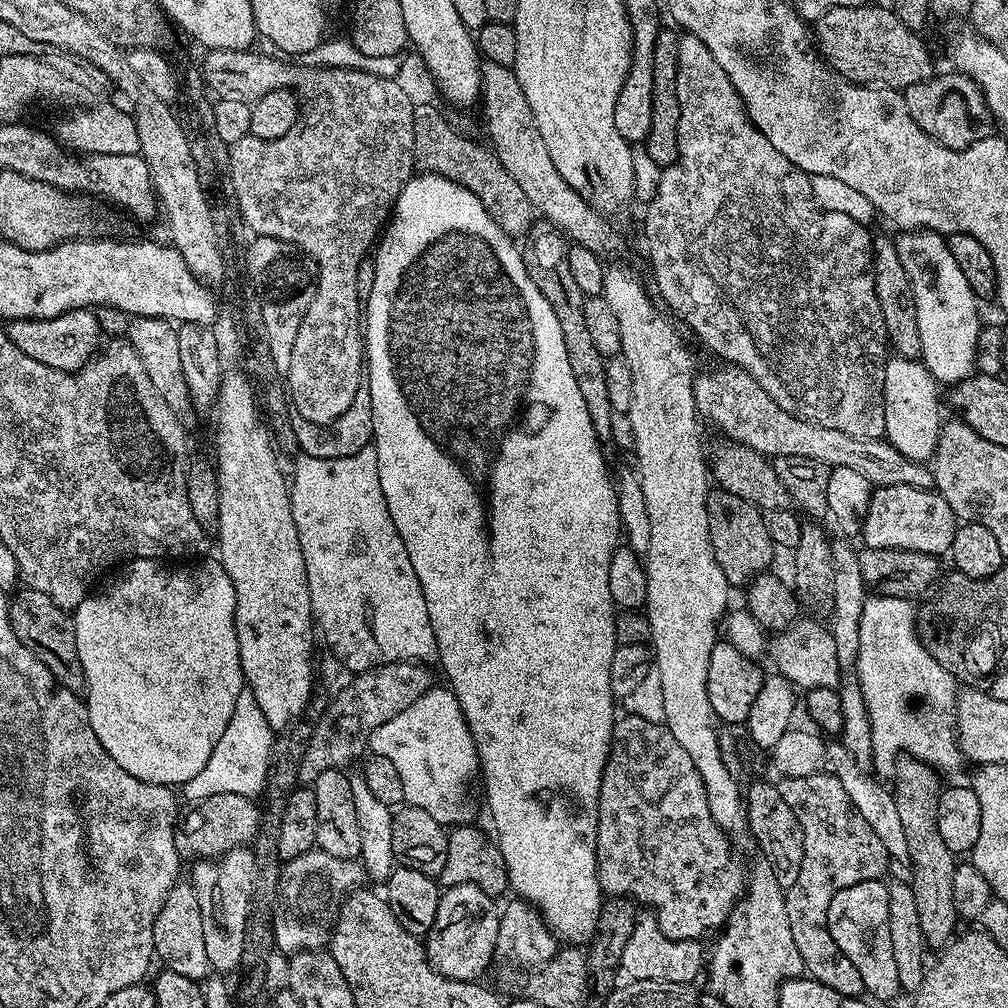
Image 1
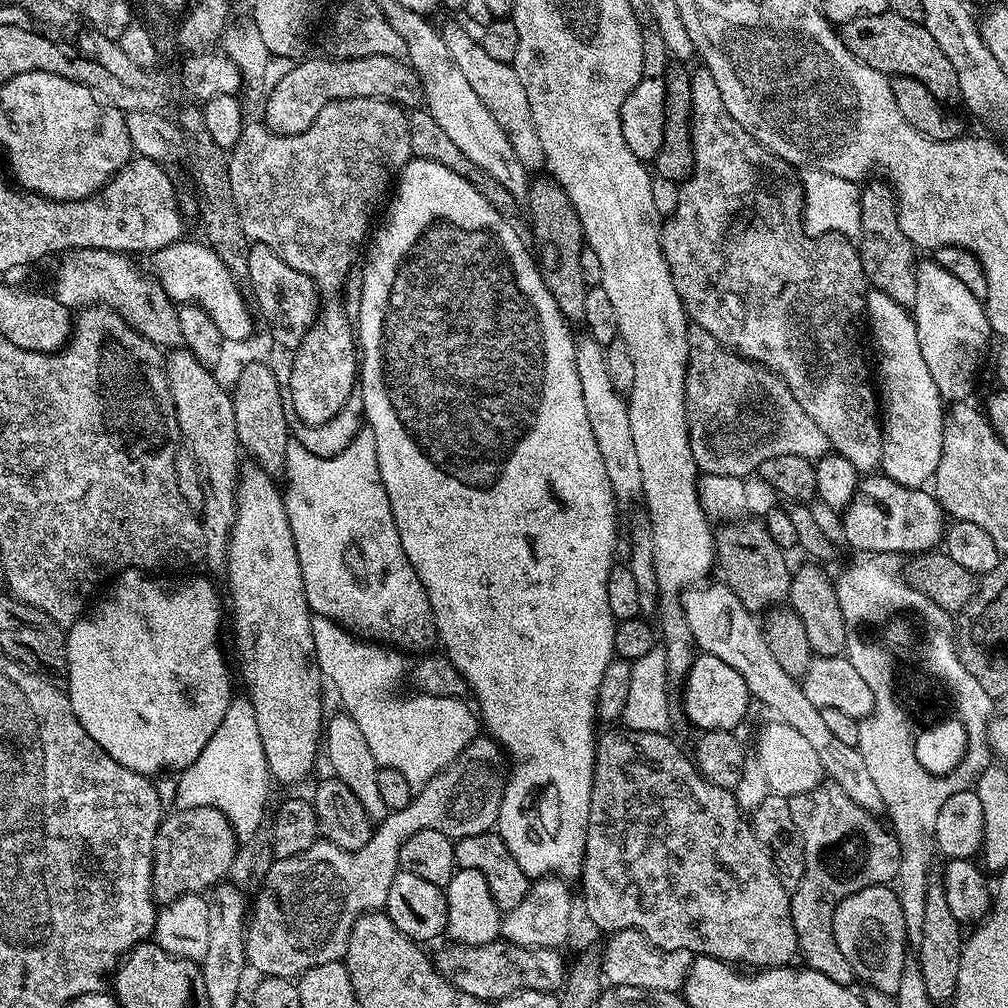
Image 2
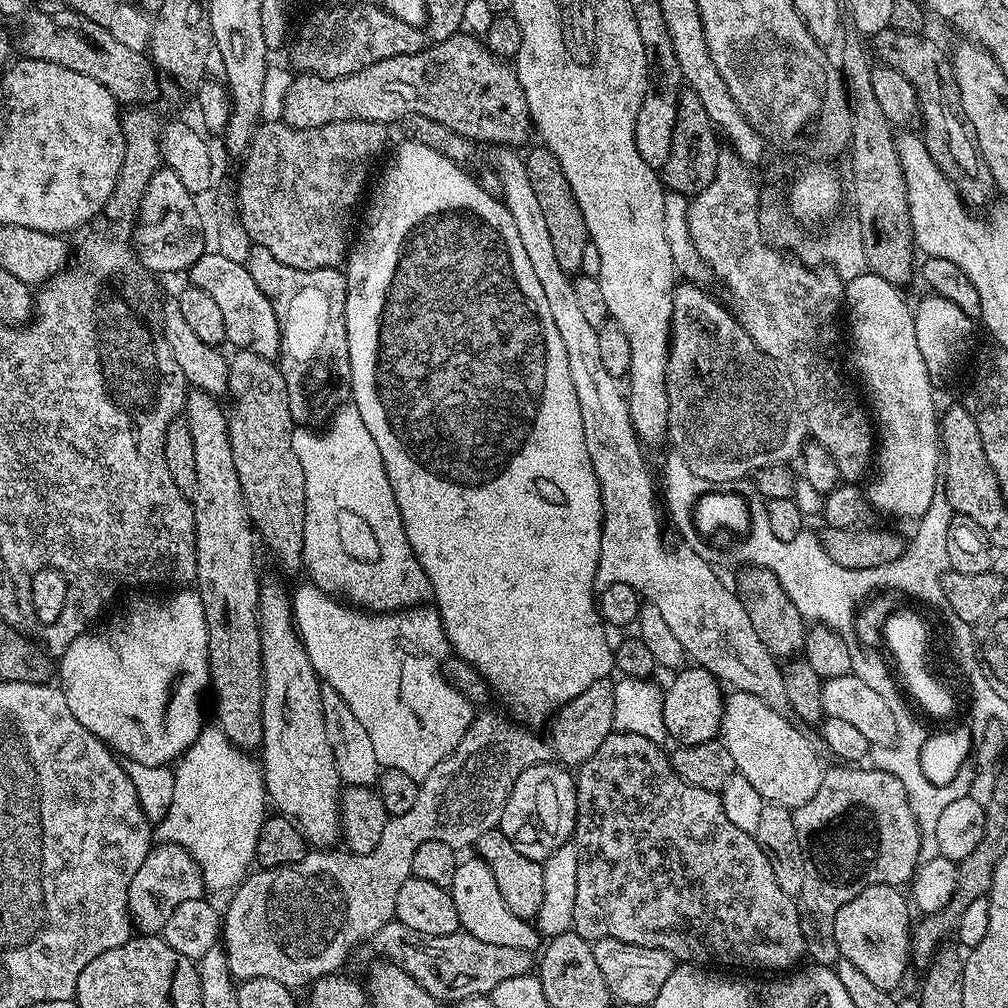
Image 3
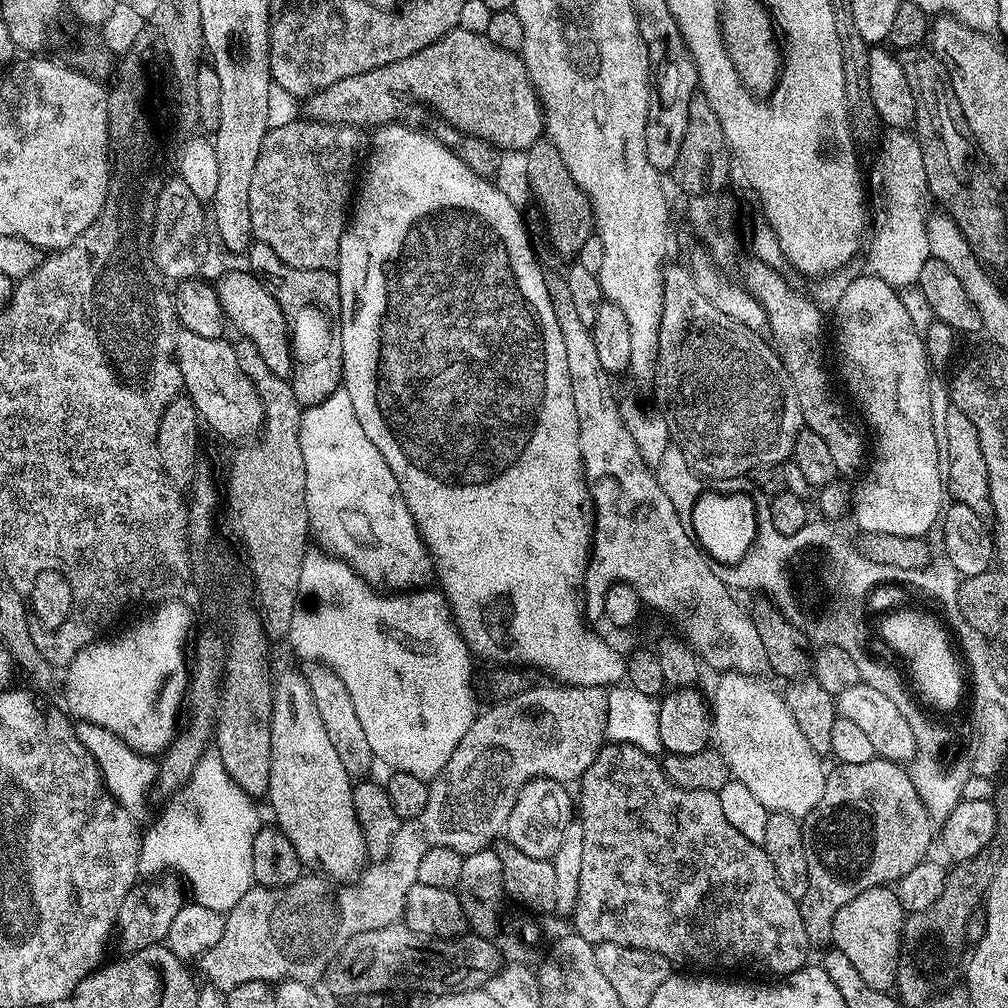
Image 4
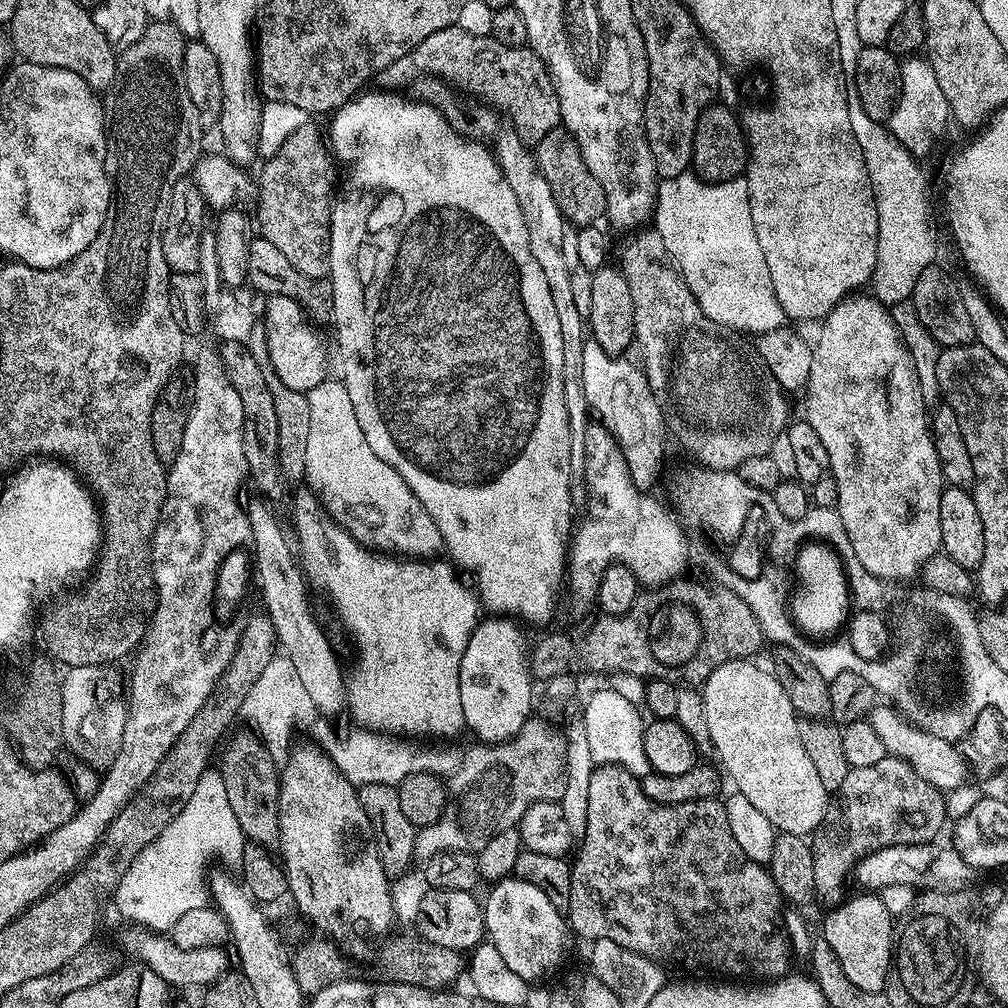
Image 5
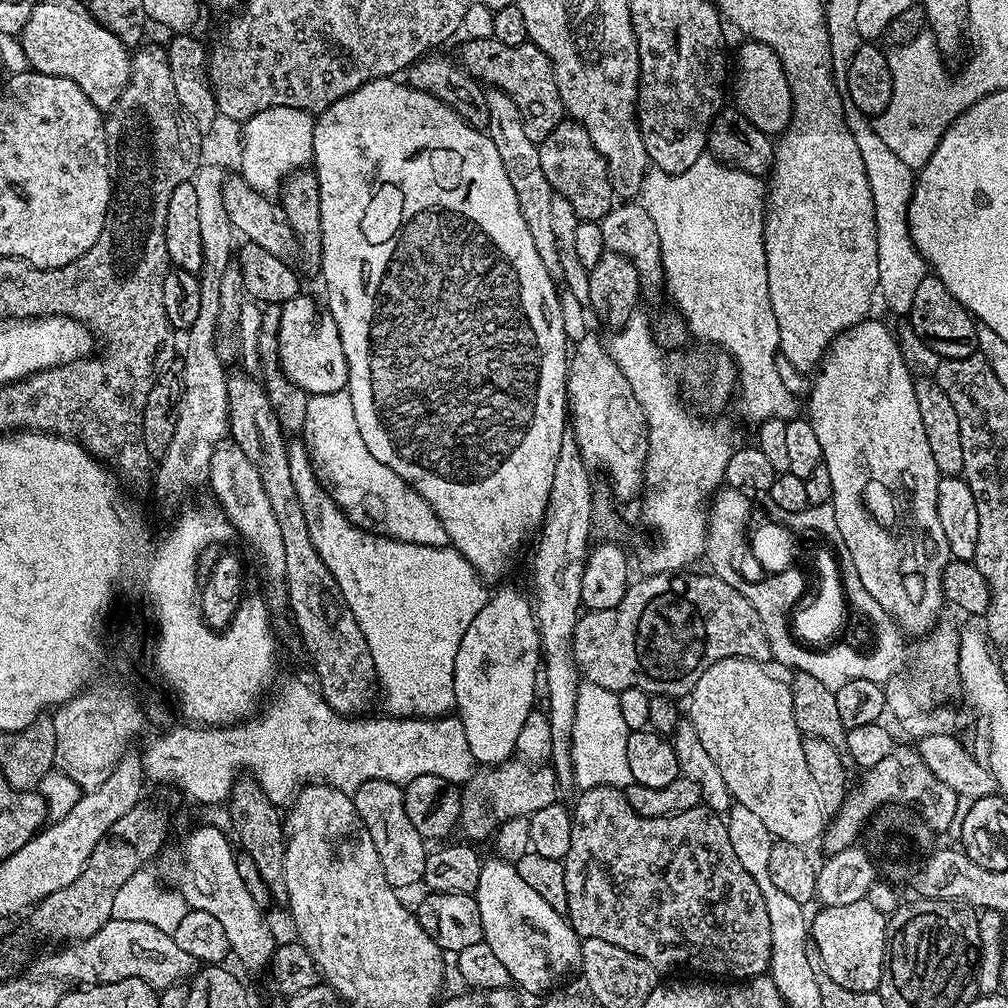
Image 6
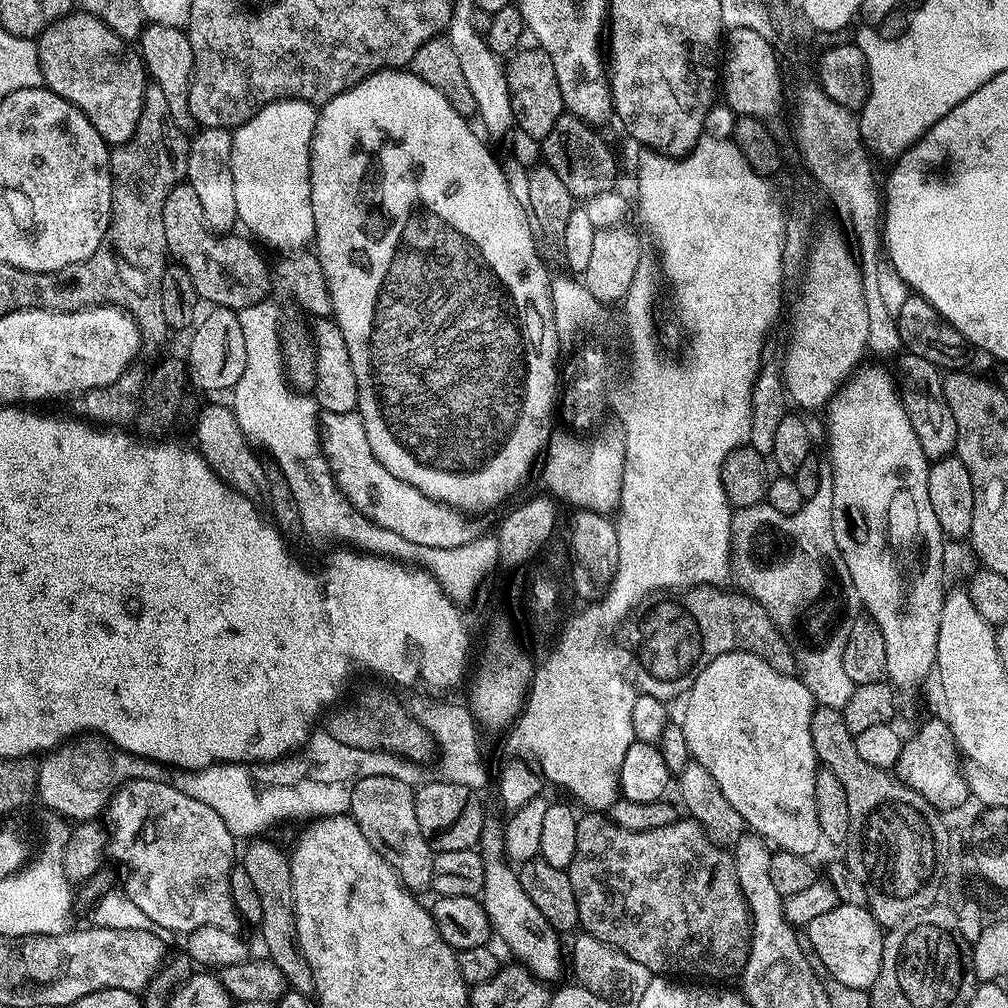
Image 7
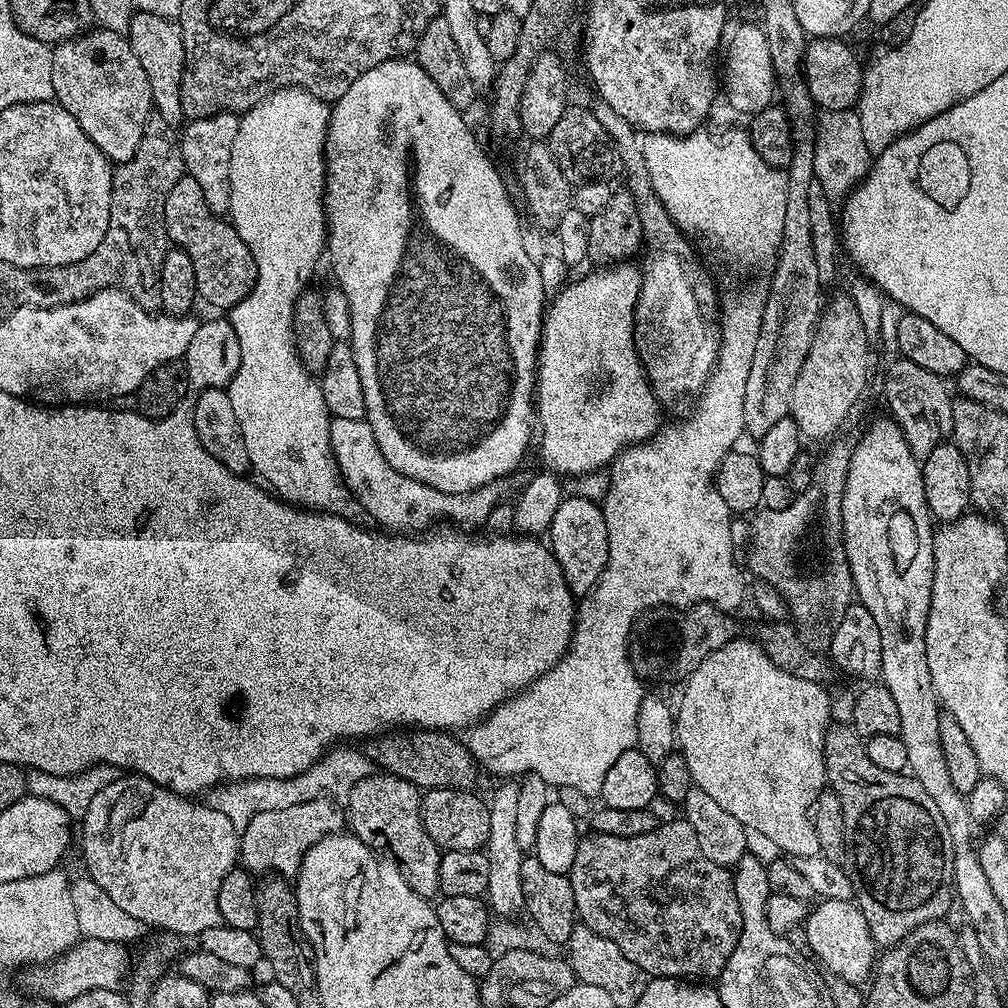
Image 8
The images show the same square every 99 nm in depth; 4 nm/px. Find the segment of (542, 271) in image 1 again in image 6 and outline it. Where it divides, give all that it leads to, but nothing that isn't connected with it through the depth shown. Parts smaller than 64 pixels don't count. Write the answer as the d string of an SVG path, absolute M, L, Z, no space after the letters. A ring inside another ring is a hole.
M571 118L561 120L560 124L554 126L554 130L550 130L550 134L546 134L546 138L539 141L538 145L542 171L549 180L549 186L552 187L553 193L566 198L566 202L570 202L570 206L574 206L574 214L581 221L600 221L612 209L614 193L612 184L608 181L606 162L602 158L602 154L598 154L598 150L594 150L594 142L590 142L590 134L586 134L580 121Z

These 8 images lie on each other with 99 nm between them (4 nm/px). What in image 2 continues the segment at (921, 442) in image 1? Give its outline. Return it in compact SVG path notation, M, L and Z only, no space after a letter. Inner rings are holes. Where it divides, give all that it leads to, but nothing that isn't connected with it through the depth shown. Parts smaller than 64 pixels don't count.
M872 290L864 297L866 320L876 347L874 380L878 385L878 404L882 409L883 475L911 488L924 488L935 477L938 458L942 458L945 401L940 399L938 386L930 378L922 346L918 346L916 321L909 309L894 302L888 294Z

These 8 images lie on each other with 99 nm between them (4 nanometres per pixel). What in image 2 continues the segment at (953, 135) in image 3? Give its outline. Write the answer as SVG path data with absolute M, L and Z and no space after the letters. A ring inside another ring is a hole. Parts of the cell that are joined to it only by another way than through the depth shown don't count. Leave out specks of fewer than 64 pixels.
M890 10L874 15L862 15L841 25L841 40L860 62L890 78L913 77L921 81L936 100L943 104L959 99L960 87L950 58L943 53L938 42L923 24L909 22Z

